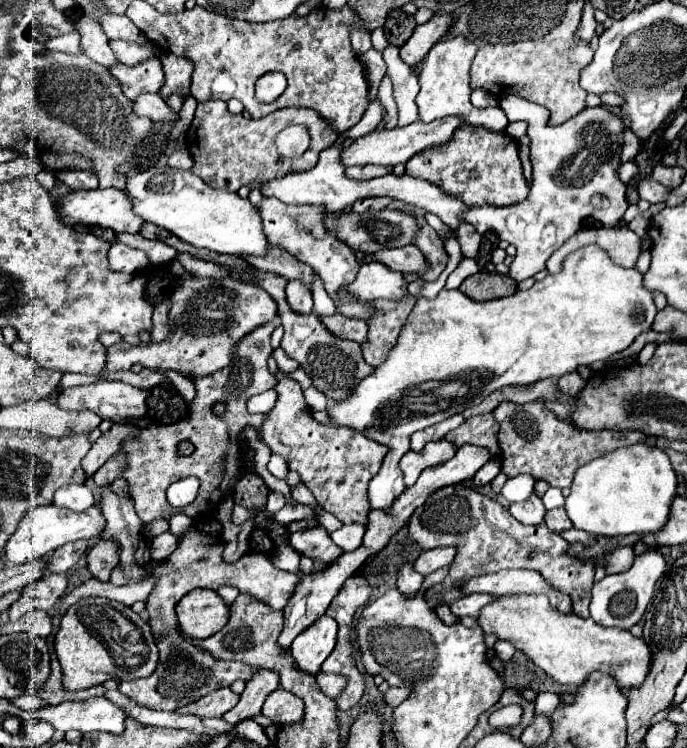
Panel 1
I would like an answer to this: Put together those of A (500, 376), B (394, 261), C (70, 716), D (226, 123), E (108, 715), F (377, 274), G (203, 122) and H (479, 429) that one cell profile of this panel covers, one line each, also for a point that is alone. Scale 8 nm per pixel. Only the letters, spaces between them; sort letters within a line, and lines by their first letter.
A
B
C E
D G
F
H

